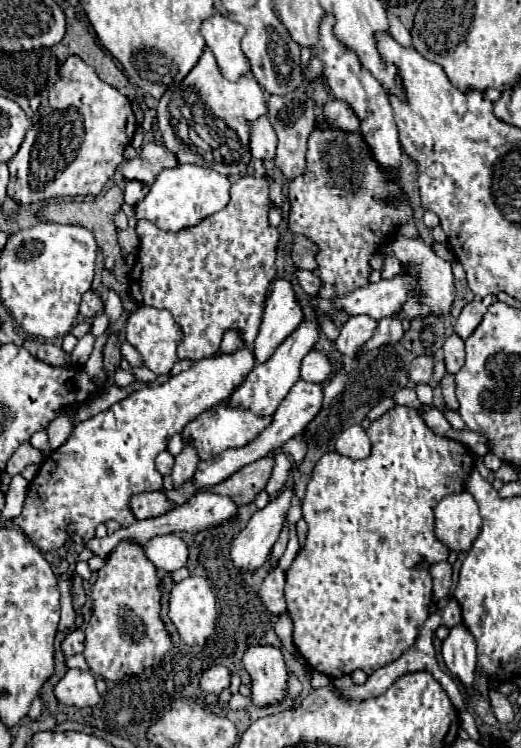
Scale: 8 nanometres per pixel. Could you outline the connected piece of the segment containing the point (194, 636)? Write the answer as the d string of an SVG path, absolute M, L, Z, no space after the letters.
M190 575L176 583L168 597L168 617L188 645L204 645L214 631L216 599L204 577Z

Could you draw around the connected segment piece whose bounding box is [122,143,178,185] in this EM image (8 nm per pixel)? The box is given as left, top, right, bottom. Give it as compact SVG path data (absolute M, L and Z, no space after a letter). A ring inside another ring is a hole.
M148 143L140 149L136 159L122 163L122 173L126 181L140 181L144 185L152 185L152 181L162 169L176 167L176 165L178 165L176 157L164 145Z

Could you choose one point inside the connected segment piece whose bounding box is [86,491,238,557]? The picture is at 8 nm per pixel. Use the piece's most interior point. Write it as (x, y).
(203, 511)

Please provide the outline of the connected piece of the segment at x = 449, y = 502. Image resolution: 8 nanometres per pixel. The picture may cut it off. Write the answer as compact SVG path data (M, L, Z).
M466 491L446 495L434 509L436 535L452 551L468 551L480 533L482 519L474 497Z

